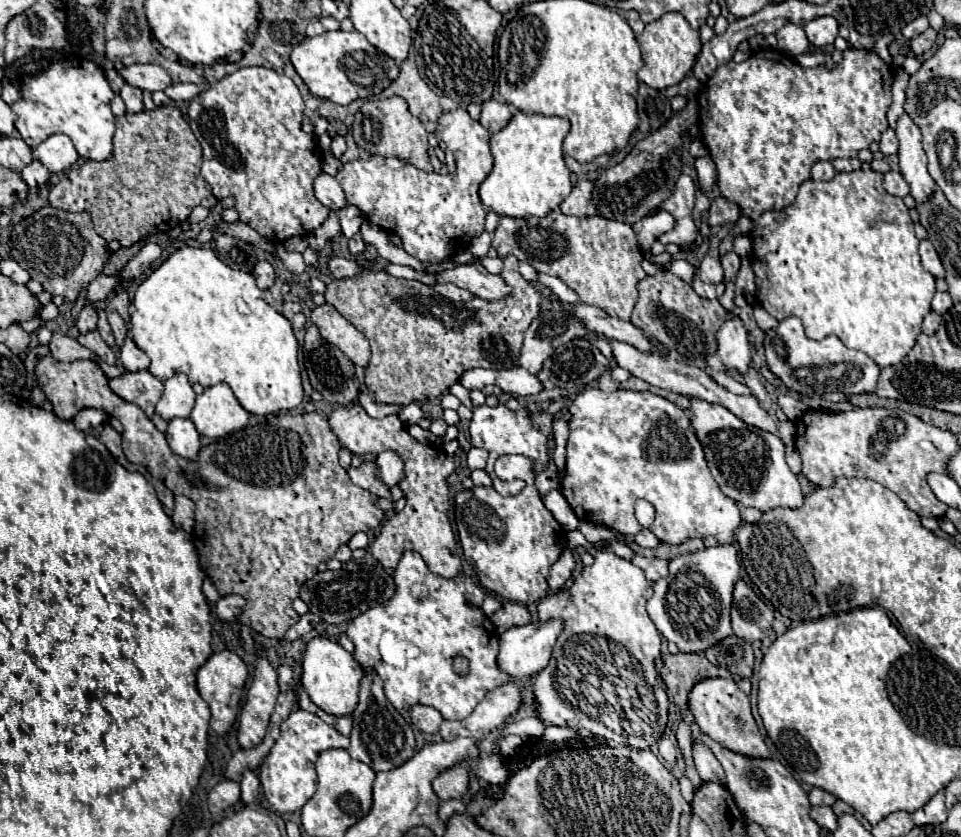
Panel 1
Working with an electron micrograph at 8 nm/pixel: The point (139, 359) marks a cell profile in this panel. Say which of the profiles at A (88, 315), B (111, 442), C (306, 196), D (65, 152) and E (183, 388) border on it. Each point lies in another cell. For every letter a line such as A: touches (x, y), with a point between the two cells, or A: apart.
A: apart
B: apart
C: apart
D: apart
E: apart

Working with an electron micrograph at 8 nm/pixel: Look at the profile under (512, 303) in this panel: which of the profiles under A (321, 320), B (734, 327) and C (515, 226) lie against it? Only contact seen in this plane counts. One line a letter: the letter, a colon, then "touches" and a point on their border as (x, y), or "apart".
A: touches (355, 328)
B: apart
C: touches (514, 256)

